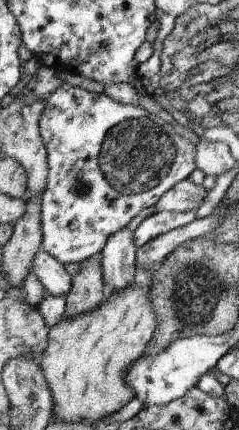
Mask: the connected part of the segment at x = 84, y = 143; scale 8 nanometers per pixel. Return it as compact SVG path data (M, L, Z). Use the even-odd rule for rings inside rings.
M68 83L61 84L55 92L46 95L44 100L45 112L41 115L39 122L41 139L49 152L49 187L46 188L41 196L41 216L39 220L43 235L39 250L51 254L63 265L68 263L81 263L83 260L89 259L93 254L102 252L108 240L110 240L114 234L117 234L118 231L126 229L130 221L142 209L153 207L160 198L162 198L165 192L168 192L168 190L176 186L179 182L188 179L192 171L197 168L197 147L188 139L178 135L178 133L174 131L172 124L164 121L159 116L142 110L140 105L124 104L111 99L106 93L88 92L82 89L82 87Z

